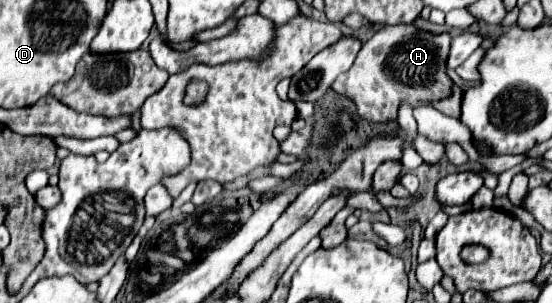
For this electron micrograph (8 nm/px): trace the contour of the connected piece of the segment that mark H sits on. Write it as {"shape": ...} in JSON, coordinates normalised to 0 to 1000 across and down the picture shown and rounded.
{"shape":[[[721,83],[721,89],[692,89],[674,116],[667,142],[659,142],[656,168],[649,175],[641,215],[634,234],[612,248],[612,261],[601,274],[601,294],[623,320],[634,320],[645,353],[649,380],[674,406],[703,406],[717,393],[717,360],[728,327],[743,327],[743,340],[754,353],[761,333],[779,340],[779,327],[801,327],[808,300],[815,294],[815,254],[808,241],[808,182],[815,162],[815,116],[783,116],[764,109],[750,83]]]}

